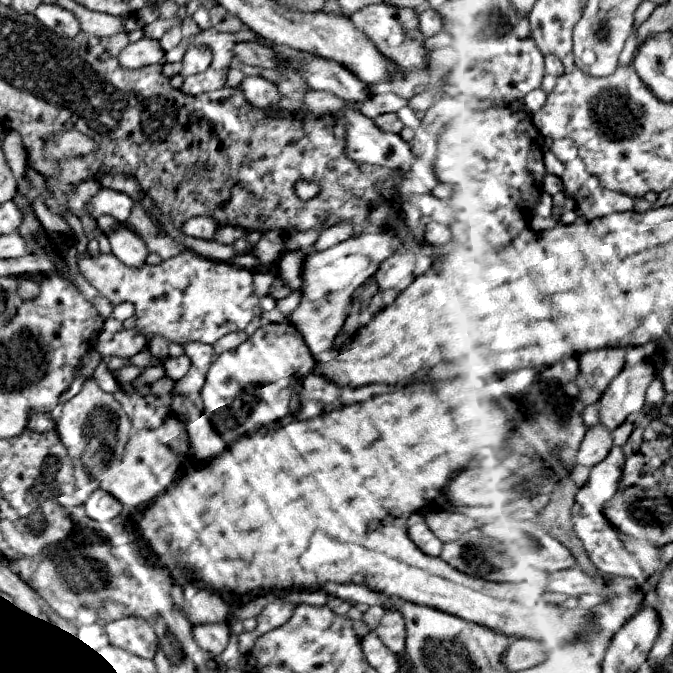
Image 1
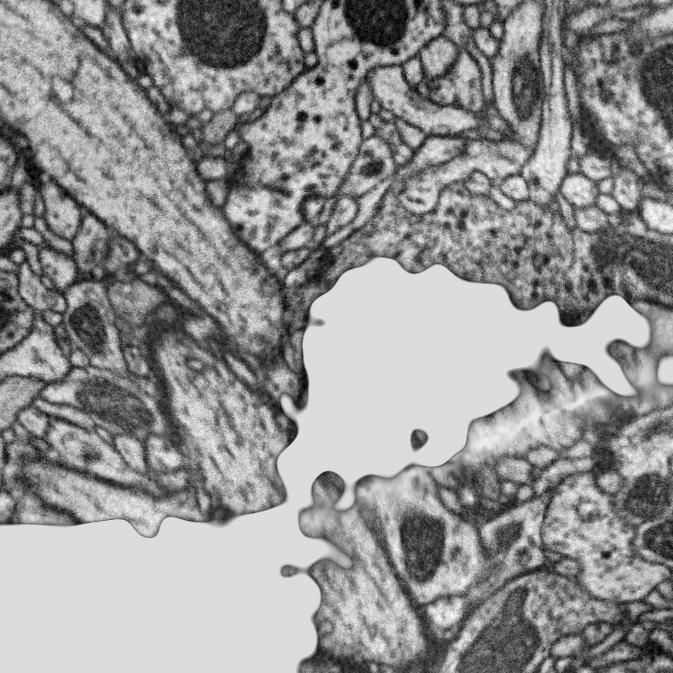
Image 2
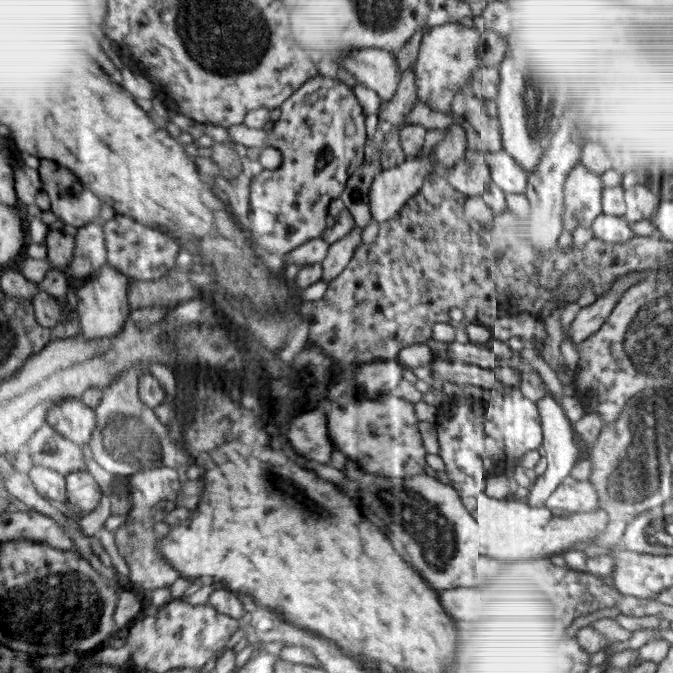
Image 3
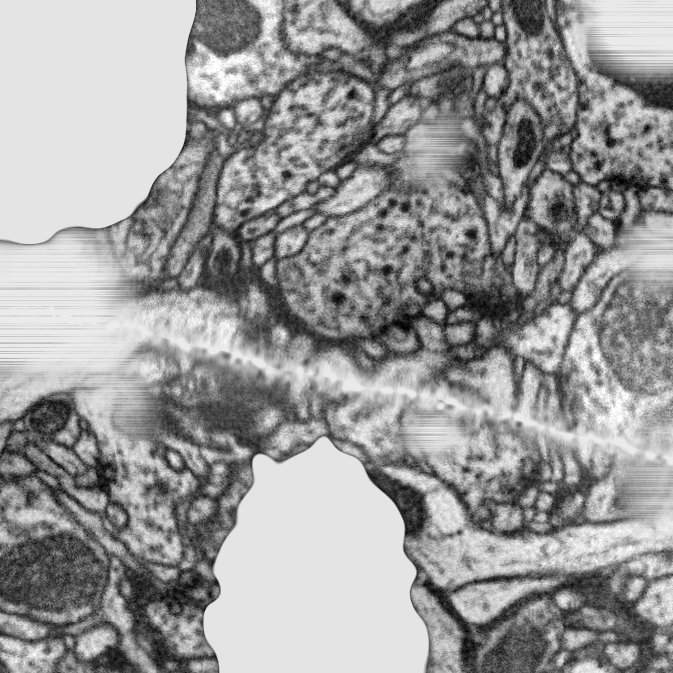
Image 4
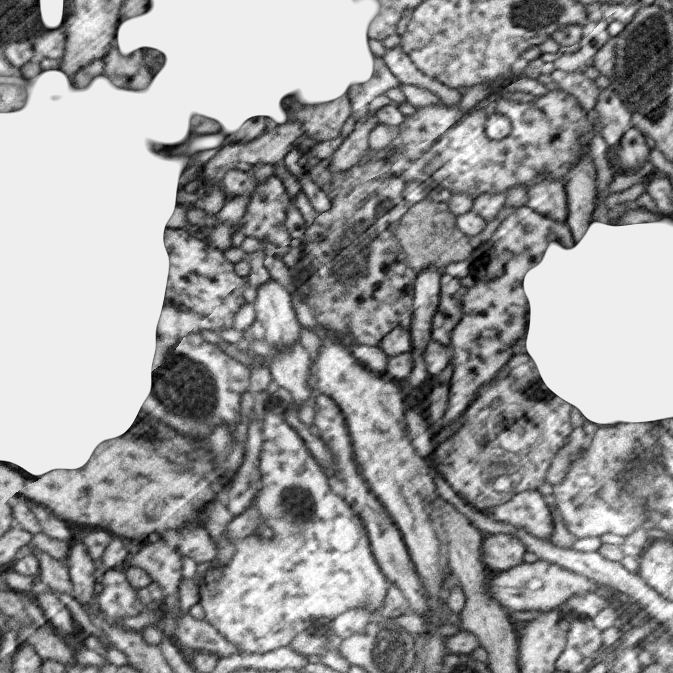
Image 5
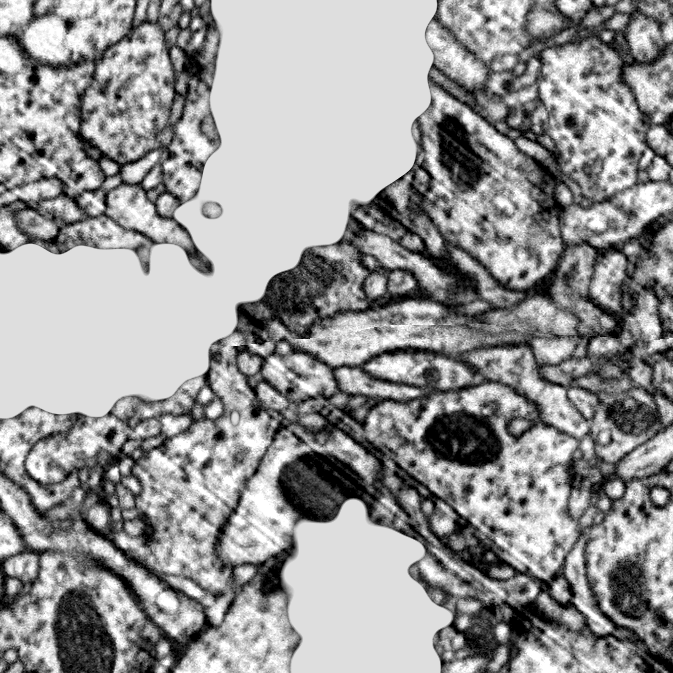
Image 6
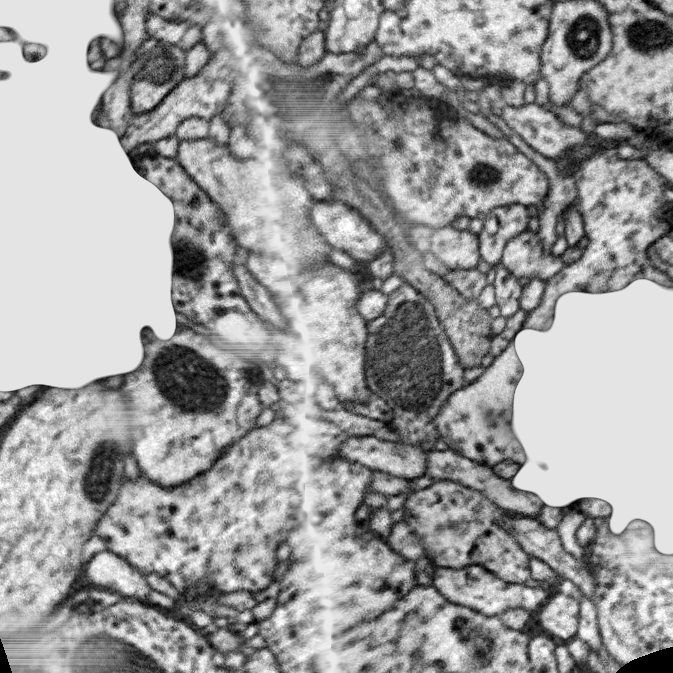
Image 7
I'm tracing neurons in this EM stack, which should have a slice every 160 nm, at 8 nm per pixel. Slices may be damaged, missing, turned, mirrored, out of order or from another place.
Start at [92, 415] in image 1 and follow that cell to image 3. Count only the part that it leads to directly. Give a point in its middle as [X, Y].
[559, 440]

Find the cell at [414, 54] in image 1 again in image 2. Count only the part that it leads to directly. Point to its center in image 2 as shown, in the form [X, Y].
[462, 88]

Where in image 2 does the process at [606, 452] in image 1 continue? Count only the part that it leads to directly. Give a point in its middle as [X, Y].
[58, 268]

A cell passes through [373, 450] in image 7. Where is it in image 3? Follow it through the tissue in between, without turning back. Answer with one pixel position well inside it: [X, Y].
[533, 85]

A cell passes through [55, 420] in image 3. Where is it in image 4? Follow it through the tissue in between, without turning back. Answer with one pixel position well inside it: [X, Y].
[136, 473]

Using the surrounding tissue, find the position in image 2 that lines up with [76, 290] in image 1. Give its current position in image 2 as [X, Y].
[592, 457]

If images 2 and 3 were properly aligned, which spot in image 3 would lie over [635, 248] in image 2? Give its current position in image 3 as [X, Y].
[639, 250]

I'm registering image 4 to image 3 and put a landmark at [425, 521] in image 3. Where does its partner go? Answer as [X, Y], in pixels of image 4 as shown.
[421, 522]

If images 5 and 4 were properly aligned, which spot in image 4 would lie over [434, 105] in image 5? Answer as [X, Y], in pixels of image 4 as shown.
[495, 151]

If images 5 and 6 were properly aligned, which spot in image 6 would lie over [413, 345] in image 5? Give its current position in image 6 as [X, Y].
[386, 259]

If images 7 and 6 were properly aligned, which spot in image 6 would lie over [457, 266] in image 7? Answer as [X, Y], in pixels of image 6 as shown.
[378, 209]

